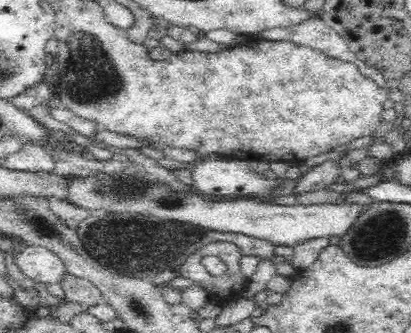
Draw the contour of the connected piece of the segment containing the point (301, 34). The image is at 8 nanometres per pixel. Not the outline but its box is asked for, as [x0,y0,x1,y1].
[257,20,387,88]

